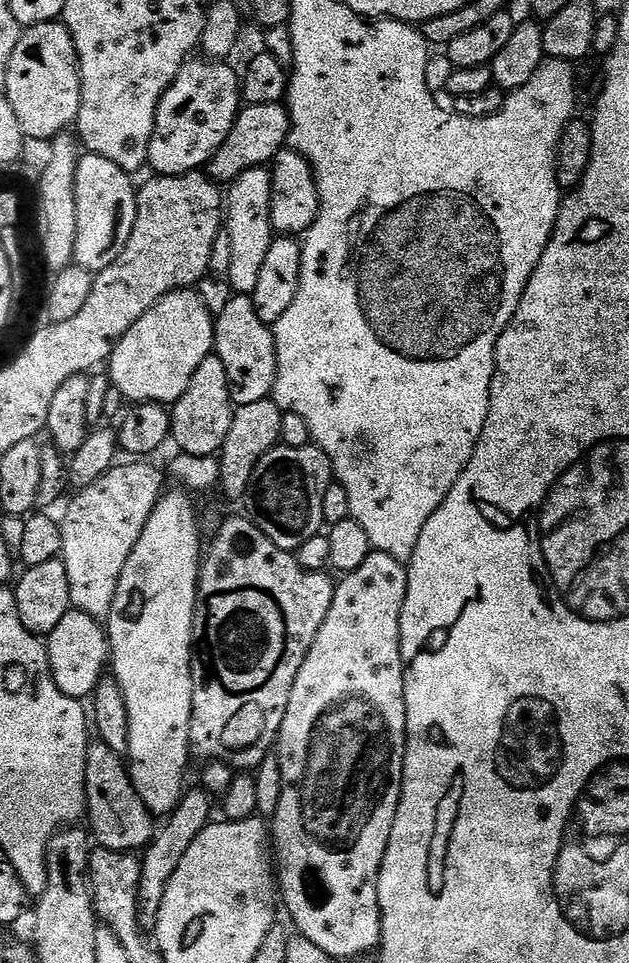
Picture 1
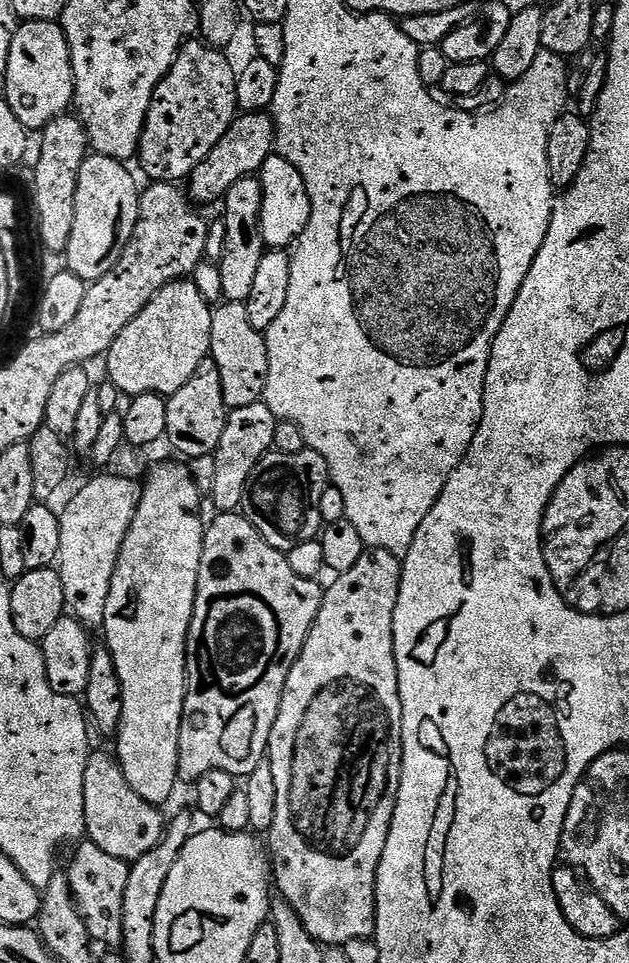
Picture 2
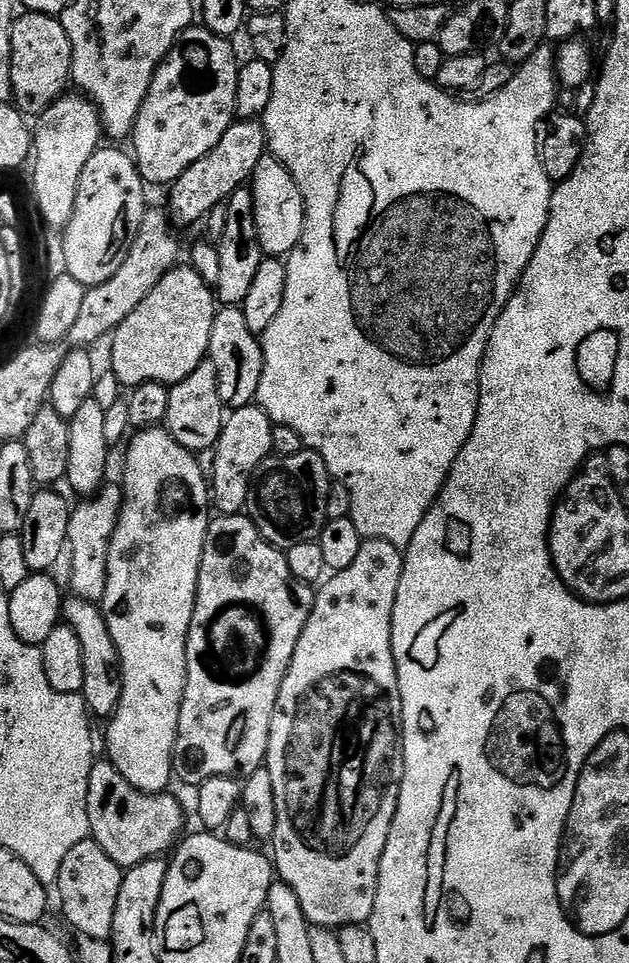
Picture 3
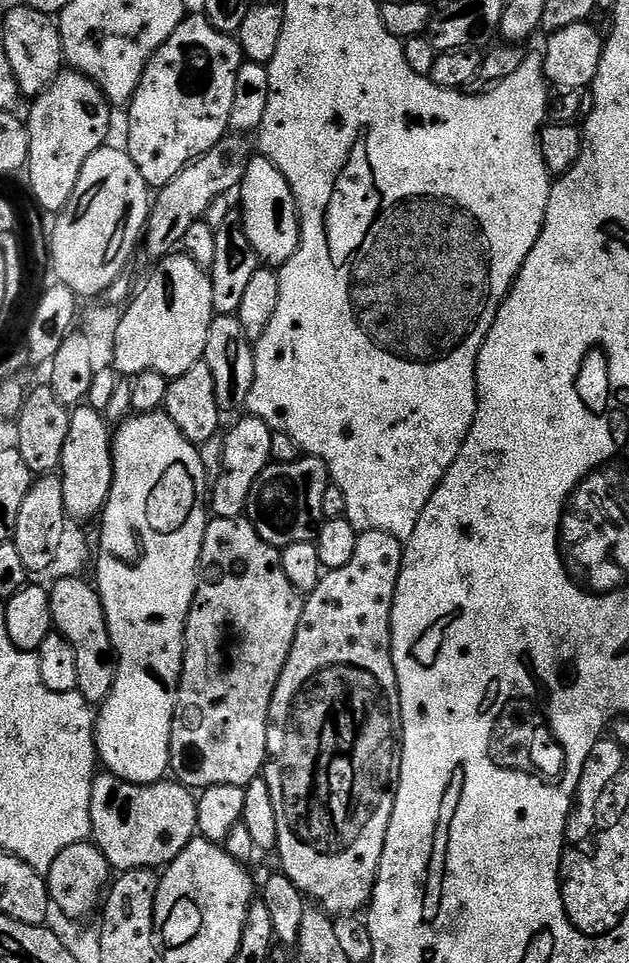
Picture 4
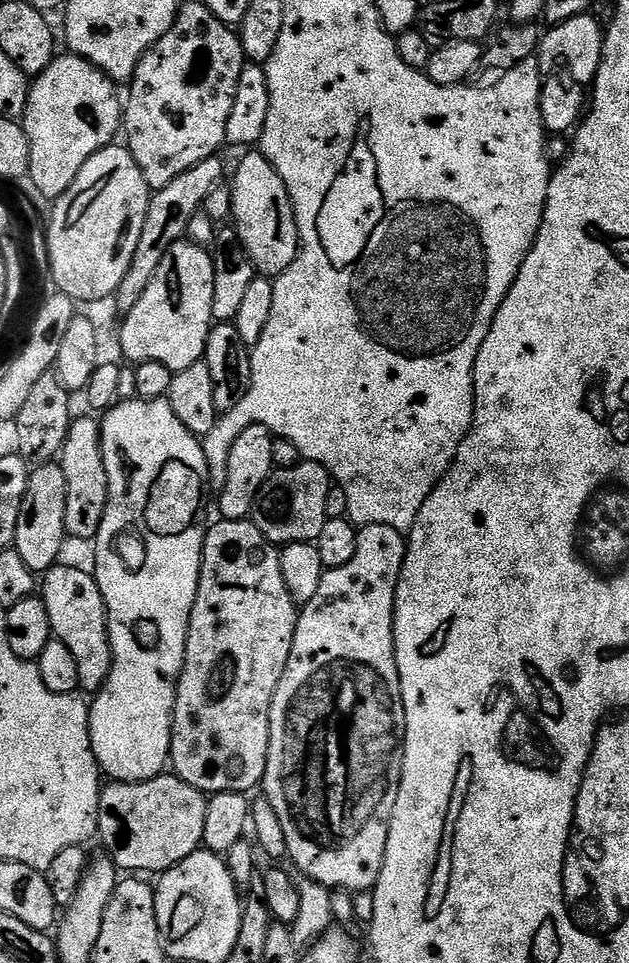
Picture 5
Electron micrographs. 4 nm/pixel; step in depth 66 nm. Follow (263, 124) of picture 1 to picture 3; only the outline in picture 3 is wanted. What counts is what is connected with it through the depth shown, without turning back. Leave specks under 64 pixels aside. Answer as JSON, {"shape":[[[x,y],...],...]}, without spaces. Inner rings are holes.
{"shape":[[[238,120],[227,128],[213,150],[194,162],[170,185],[166,211],[171,223],[177,229],[198,225],[219,204],[223,204],[234,194],[234,190],[245,187],[254,174],[254,166],[267,153],[267,140],[261,121]]]}

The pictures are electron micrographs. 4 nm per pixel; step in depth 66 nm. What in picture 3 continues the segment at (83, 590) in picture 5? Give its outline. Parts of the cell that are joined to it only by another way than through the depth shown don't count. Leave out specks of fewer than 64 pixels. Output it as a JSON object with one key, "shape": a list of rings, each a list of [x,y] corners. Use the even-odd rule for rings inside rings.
{"shape":[[[77,598],[65,599],[62,604],[62,620],[82,644],[82,695],[93,717],[110,718],[116,712],[122,698],[122,674],[120,655],[114,646],[110,626],[104,620],[103,611],[95,603]]]}

